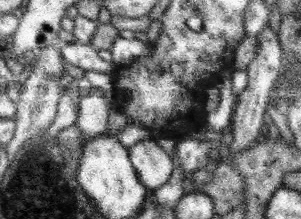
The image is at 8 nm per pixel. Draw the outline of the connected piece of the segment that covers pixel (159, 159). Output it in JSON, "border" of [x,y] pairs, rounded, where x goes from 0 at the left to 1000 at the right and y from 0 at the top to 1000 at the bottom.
{"border":[[[505,626],[429,671],[429,721],[458,817],[498,868],[542,849],[571,799],[571,717]]]}

